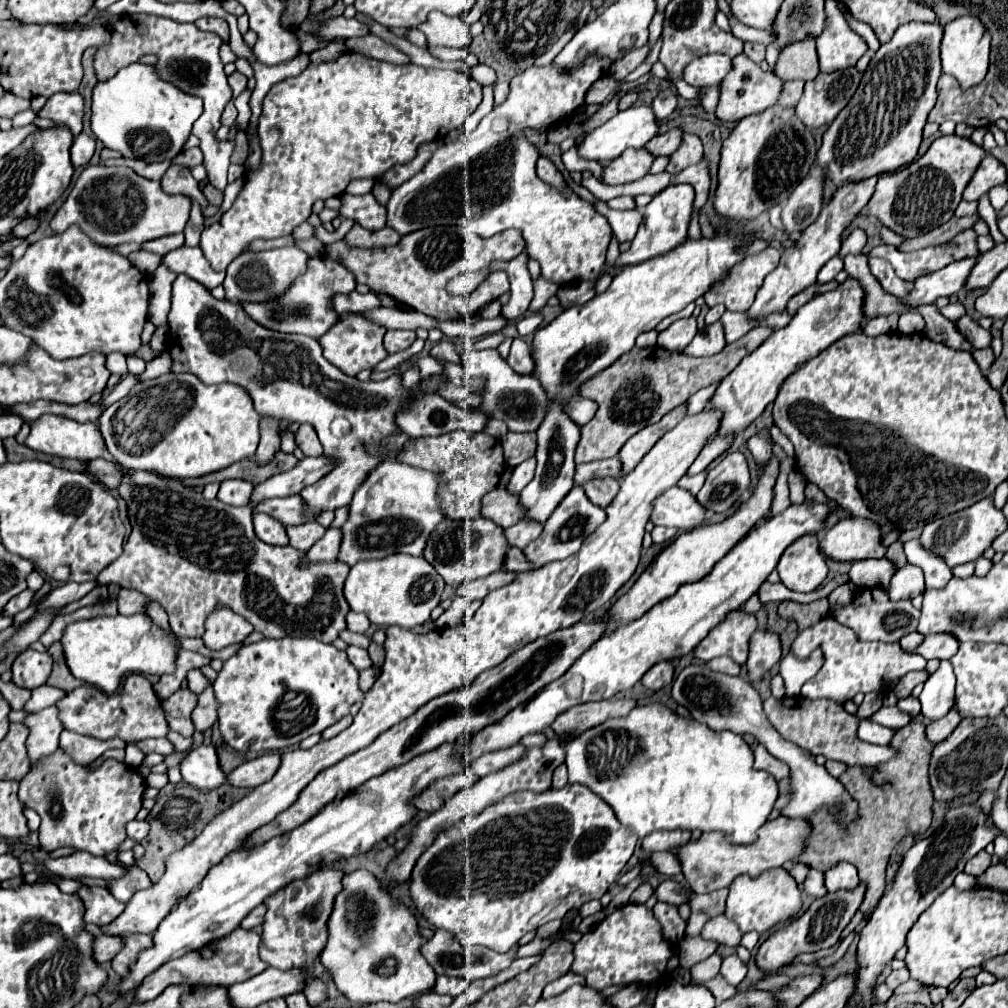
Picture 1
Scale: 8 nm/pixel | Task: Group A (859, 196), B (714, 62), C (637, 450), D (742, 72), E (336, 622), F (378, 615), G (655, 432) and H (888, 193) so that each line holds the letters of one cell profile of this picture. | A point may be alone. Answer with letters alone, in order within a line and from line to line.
A
B
C G
D
E
F
H

